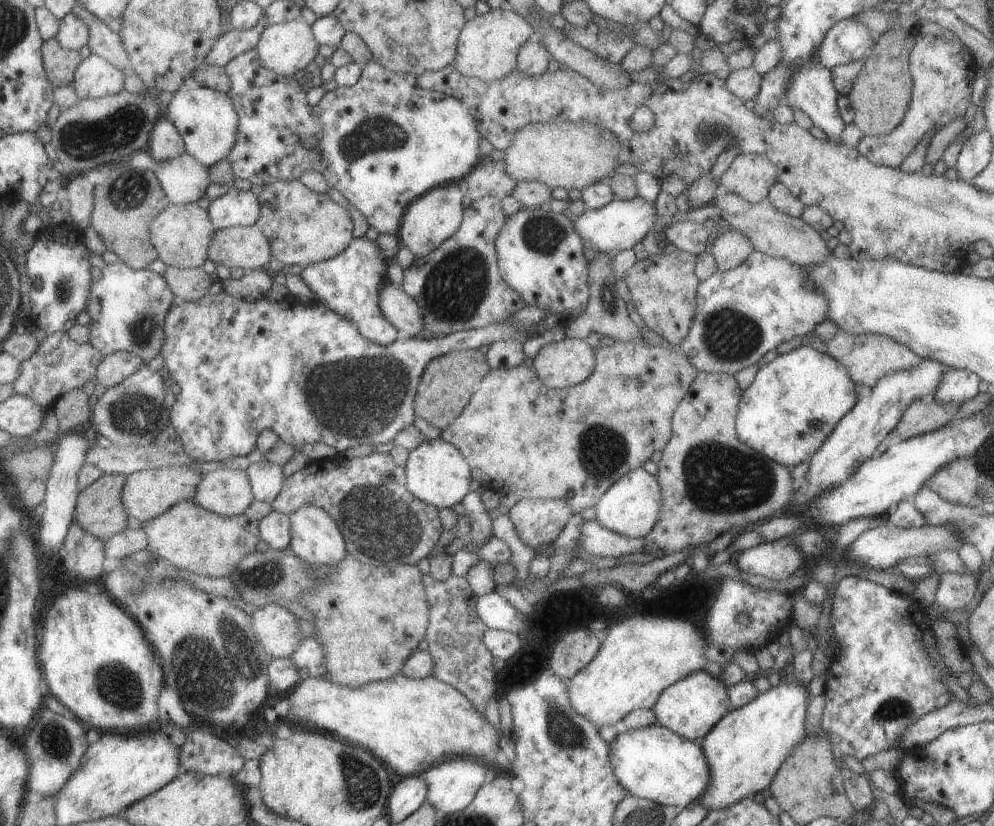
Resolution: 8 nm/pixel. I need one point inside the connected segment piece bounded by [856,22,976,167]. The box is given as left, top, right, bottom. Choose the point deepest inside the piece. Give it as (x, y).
(942, 71)

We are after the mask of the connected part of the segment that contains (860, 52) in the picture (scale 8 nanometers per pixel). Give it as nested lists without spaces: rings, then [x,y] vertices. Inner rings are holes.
[[[853,16],[829,28],[811,59],[814,64],[830,70],[865,57],[873,44],[869,30]]]

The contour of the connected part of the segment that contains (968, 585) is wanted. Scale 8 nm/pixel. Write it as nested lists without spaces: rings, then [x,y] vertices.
[[[938,574],[934,602],[948,611],[964,607],[975,592],[978,581],[973,574]]]

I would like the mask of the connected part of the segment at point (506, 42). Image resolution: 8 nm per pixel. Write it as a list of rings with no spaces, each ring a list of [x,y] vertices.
[[[492,9],[468,21],[460,37],[455,65],[462,74],[469,77],[483,81],[503,79],[518,69],[521,48],[536,38],[536,28],[529,18],[521,16],[514,9]]]

